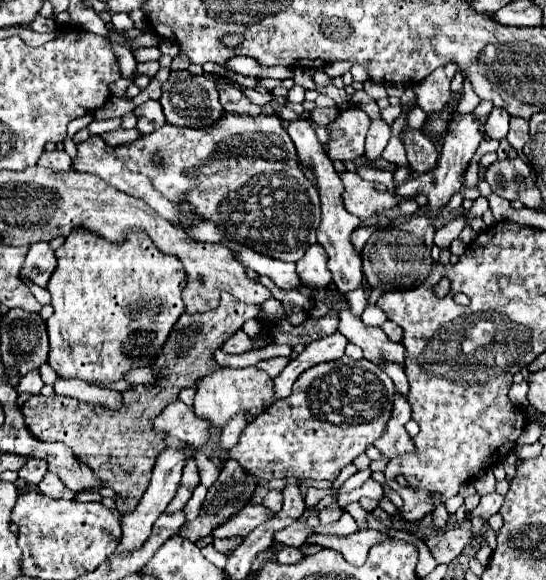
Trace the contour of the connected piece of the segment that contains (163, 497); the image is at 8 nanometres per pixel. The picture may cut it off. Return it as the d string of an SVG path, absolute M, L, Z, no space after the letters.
M187 445L183 451L173 451L173 449L165 449L163 455L159 455L159 461L155 463L155 471L153 471L153 477L151 477L151 483L145 491L145 495L141 497L139 505L125 513L125 511L119 511L121 513L121 527L123 527L123 539L117 547L117 553L131 553L135 549L139 549L147 539L149 539L149 533L151 533L151 527L153 523L157 521L157 517L167 509L167 505L171 503L171 499L175 497L175 491L177 487L181 485L181 473L183 473L183 467L187 463L187 453L193 451L195 447Z

